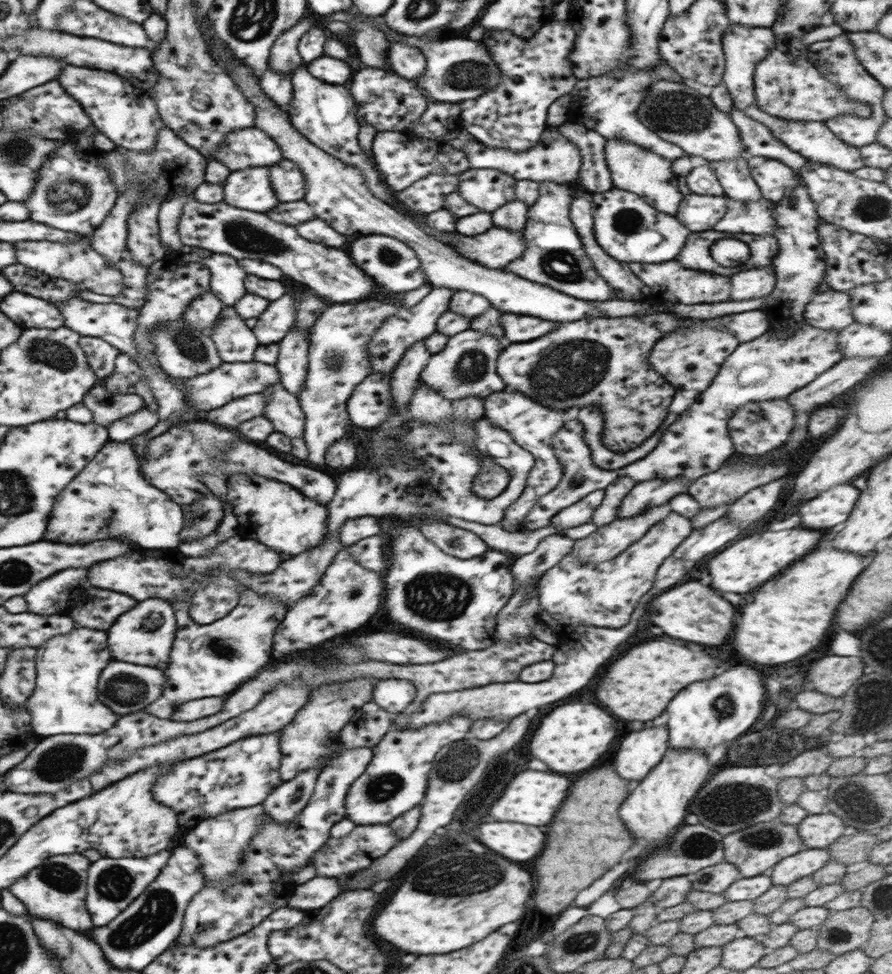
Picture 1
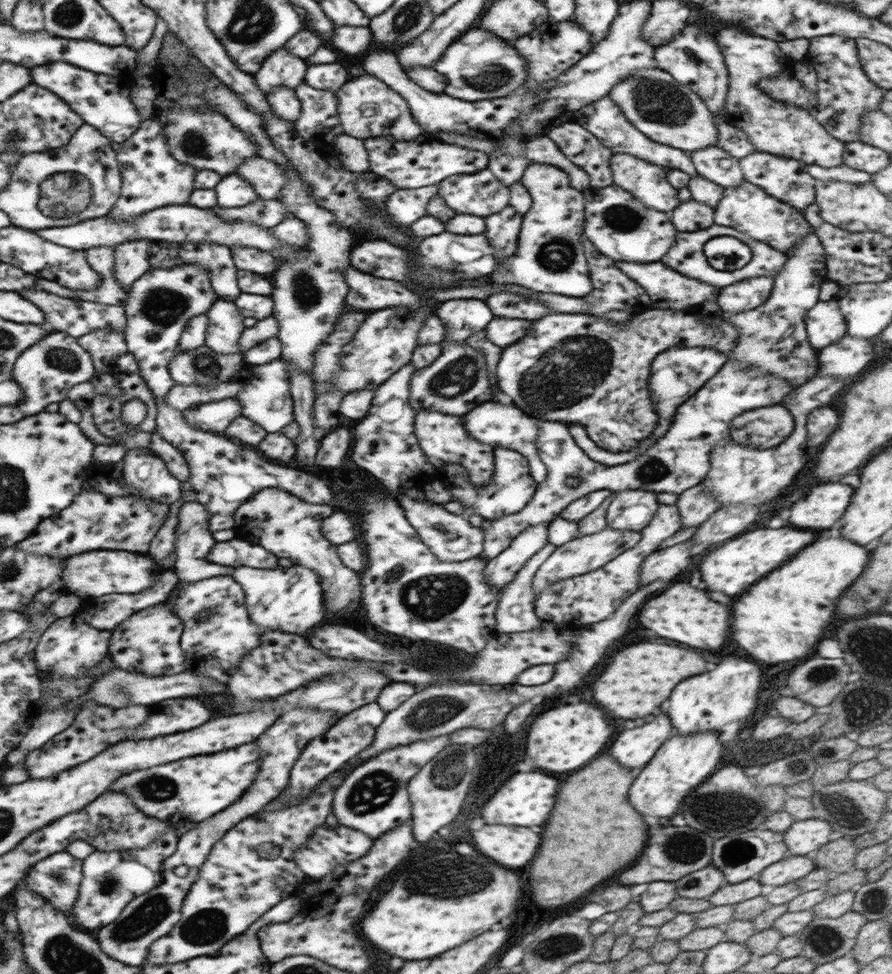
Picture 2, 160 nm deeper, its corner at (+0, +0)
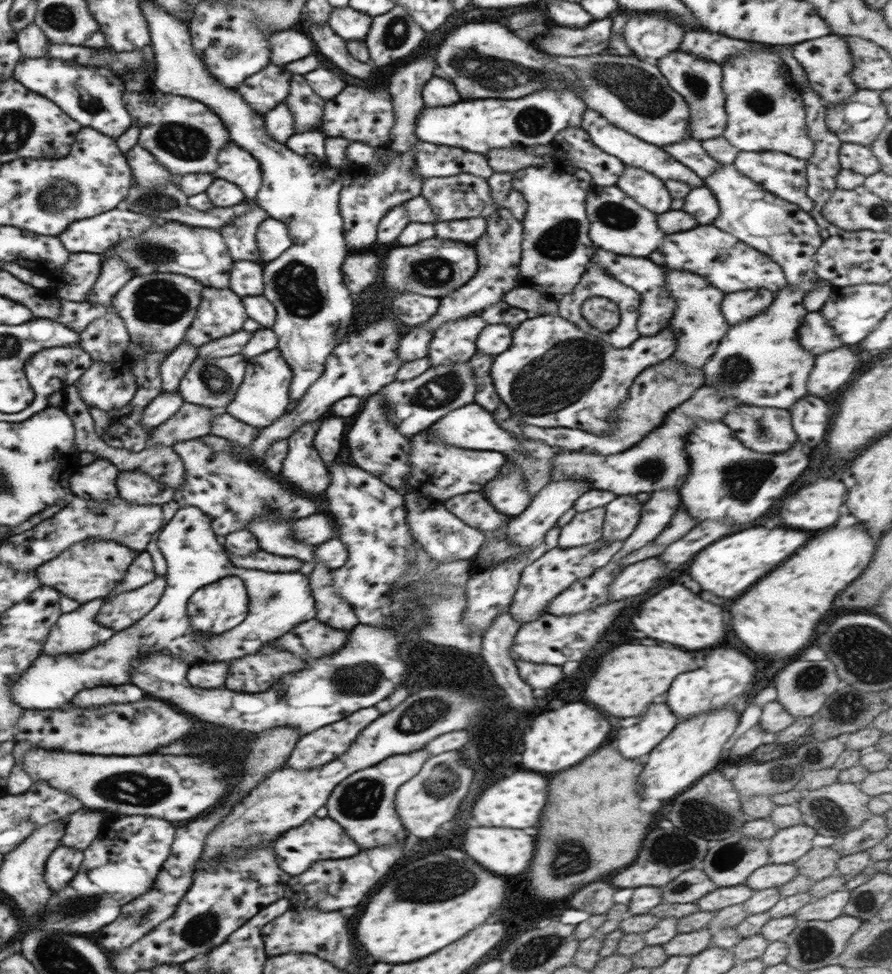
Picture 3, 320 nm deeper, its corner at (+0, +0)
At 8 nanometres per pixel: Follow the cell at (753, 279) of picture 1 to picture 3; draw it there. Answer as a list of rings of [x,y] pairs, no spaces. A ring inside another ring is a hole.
[[[765,288],[756,290],[742,290],[724,295],[721,311],[729,326],[752,318],[764,312],[774,300],[775,294]]]

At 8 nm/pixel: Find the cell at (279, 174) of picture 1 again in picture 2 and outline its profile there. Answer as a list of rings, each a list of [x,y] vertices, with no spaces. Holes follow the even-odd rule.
[[[264,158],[244,160],[242,166],[236,167],[235,173],[247,180],[257,198],[262,200],[277,199],[285,183],[283,168]]]

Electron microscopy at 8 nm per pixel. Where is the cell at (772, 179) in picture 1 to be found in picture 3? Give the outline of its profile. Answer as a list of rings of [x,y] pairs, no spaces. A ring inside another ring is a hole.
[[[738,151],[733,165],[744,176],[751,178],[764,190],[775,194],[792,204],[800,206],[802,210],[810,212],[813,209],[814,201],[807,195],[807,162],[776,151]]]

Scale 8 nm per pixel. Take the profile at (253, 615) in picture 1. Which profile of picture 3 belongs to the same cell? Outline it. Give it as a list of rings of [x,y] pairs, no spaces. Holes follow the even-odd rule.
[[[221,578],[212,584],[199,588],[191,595],[187,604],[187,615],[190,617],[194,632],[200,630],[200,638],[202,638],[202,632],[206,632],[206,634],[222,634],[222,632],[238,626],[247,617],[246,614],[250,607],[248,598],[246,587],[242,584],[240,578]]]

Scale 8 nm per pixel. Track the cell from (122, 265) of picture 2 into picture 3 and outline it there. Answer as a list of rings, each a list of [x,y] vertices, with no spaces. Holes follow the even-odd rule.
[[[106,257],[102,263],[99,277],[95,280],[92,291],[87,296],[87,301],[111,306],[114,295],[124,286],[125,282],[134,276],[135,274],[121,258]]]

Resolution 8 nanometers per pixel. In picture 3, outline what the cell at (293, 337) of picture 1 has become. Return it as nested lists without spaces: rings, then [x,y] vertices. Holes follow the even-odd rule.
[[[316,422],[305,423],[287,438],[288,452],[279,476],[284,482],[296,486],[302,494],[320,498],[318,494],[322,494],[330,486],[328,478],[331,474],[312,444],[318,430],[314,426]]]

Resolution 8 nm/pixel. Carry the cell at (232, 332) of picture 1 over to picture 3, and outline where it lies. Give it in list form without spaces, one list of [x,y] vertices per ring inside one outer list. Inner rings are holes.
[[[204,287],[201,301],[197,306],[196,316],[185,332],[185,340],[192,346],[202,346],[220,337],[230,336],[242,330],[243,322],[248,318],[242,299],[229,288]]]

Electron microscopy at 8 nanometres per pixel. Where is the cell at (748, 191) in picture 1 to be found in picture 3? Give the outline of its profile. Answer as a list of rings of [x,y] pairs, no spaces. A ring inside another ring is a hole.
[[[693,138],[684,139],[674,144],[661,147],[672,158],[693,170],[699,177],[710,176],[722,163],[712,159],[702,148],[701,141]]]

